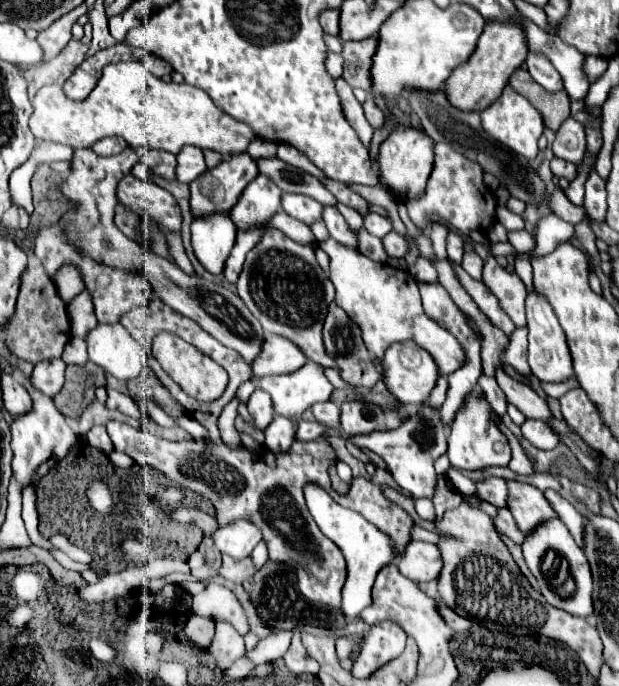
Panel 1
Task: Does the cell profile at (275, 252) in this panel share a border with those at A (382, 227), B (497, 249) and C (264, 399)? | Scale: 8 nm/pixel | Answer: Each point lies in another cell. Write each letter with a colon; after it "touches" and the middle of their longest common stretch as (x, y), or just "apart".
A: apart
B: apart
C: apart

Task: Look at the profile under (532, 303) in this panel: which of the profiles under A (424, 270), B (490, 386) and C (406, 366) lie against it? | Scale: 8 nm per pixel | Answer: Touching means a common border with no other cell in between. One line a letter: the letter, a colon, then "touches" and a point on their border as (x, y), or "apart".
A: apart
B: apart
C: apart

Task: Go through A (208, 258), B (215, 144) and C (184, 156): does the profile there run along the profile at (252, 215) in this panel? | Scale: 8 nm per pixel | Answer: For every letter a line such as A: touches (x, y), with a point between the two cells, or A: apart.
A: touches (232, 220)
B: apart
C: apart

